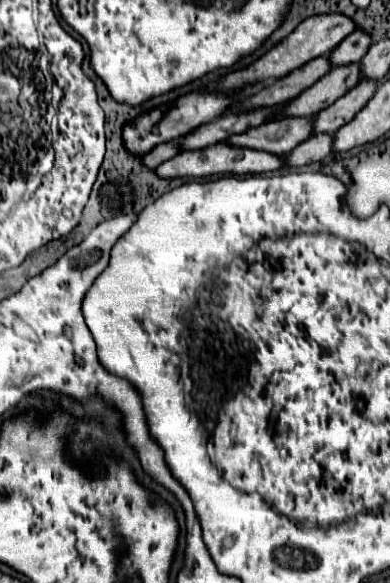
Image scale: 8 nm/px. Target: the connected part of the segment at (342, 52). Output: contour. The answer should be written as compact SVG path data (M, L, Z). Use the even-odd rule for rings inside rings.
M354 30L352 34L348 34L344 38L344 42L340 42L328 54L328 60L330 60L332 66L348 66L348 64L354 64L354 62L358 62L366 54L370 42L372 40L362 30Z

